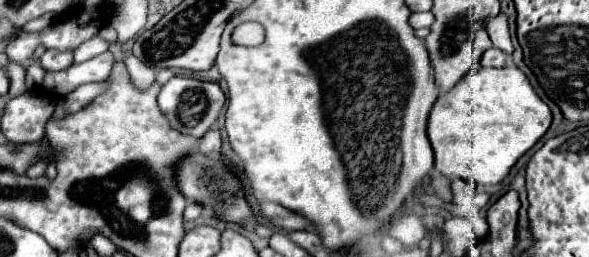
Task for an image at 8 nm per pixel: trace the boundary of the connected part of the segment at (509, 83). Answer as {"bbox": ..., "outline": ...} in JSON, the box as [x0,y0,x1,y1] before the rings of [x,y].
{"bbox":[427,68,551,184],"outline":[[[477,68],[469,72],[457,86],[441,94],[431,108],[427,134],[435,152],[435,168],[443,176],[467,178],[481,184],[499,184],[511,166],[537,144],[551,124],[549,106],[537,96],[527,76],[519,68]]]}

